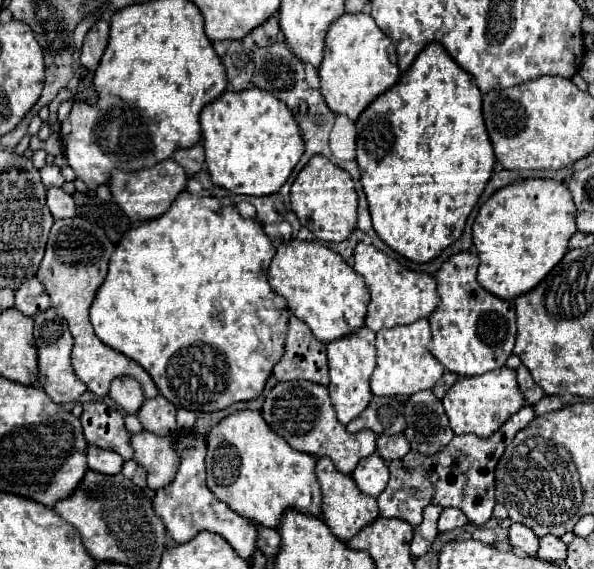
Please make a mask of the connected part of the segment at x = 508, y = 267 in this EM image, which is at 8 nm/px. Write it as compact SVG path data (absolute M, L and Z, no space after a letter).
M527 178L499 188L479 208L473 222L473 244L481 260L479 284L505 300L525 294L563 258L575 230L575 204L563 182Z

